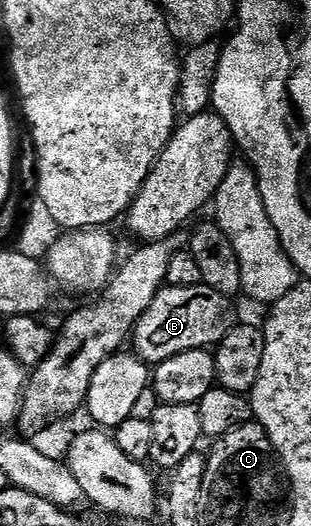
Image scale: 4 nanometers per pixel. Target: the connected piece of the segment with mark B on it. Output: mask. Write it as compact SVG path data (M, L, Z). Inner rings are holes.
M166 286L159 290L156 300L140 316L134 325L132 350L143 362L157 364L189 350L210 350L228 336L228 332L236 325L234 305L231 299L207 286L192 288L172 288Z

